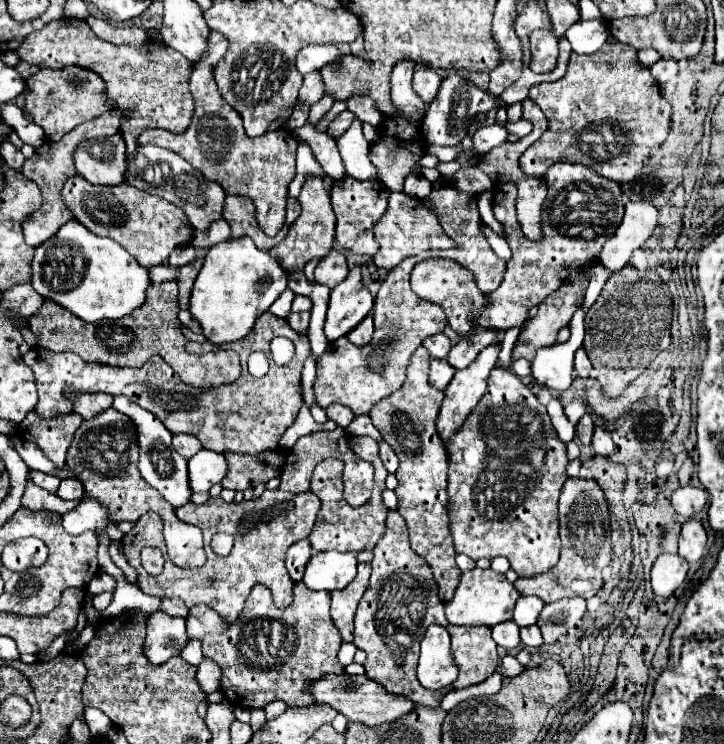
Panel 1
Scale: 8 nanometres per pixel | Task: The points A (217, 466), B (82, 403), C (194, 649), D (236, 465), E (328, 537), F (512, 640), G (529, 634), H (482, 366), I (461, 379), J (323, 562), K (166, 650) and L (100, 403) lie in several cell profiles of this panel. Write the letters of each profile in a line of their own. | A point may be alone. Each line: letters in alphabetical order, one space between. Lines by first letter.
A
B L
C
D
E
F
G
H I
J
K

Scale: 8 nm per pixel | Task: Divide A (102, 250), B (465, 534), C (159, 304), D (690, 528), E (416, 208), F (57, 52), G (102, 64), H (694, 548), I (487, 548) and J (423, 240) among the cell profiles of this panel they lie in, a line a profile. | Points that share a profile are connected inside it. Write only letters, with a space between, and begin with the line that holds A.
A
B I
C
D H
E J
F G

